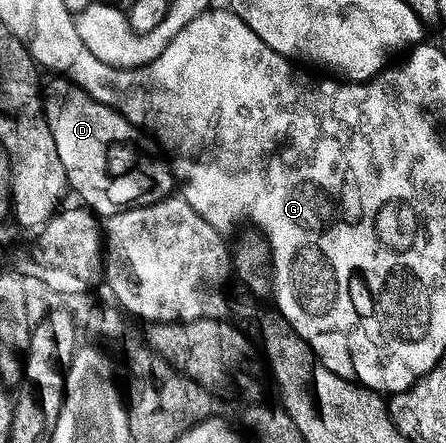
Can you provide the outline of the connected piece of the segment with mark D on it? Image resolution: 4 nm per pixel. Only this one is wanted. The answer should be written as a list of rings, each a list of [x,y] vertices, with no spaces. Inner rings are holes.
[[[53,79],[50,85],[48,82],[43,108],[47,123],[51,127],[51,135],[55,135],[59,159],[63,159],[63,167],[69,176],[70,190],[74,194],[78,193],[85,201],[97,201],[91,205],[91,209],[98,218],[108,219],[120,212],[136,209],[137,206],[157,204],[174,196],[173,166],[167,160],[160,144],[150,134],[128,121],[123,114],[99,103],[91,95],[78,89],[74,82],[64,79]]]

